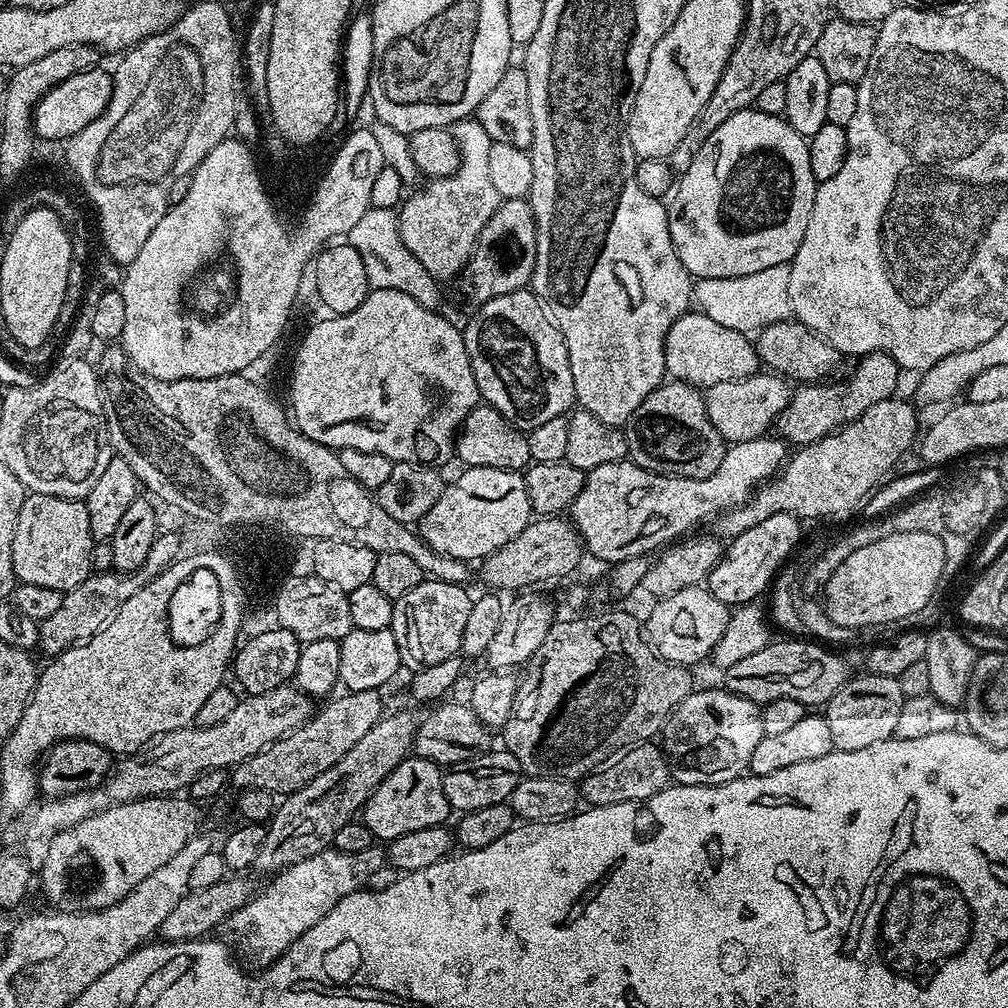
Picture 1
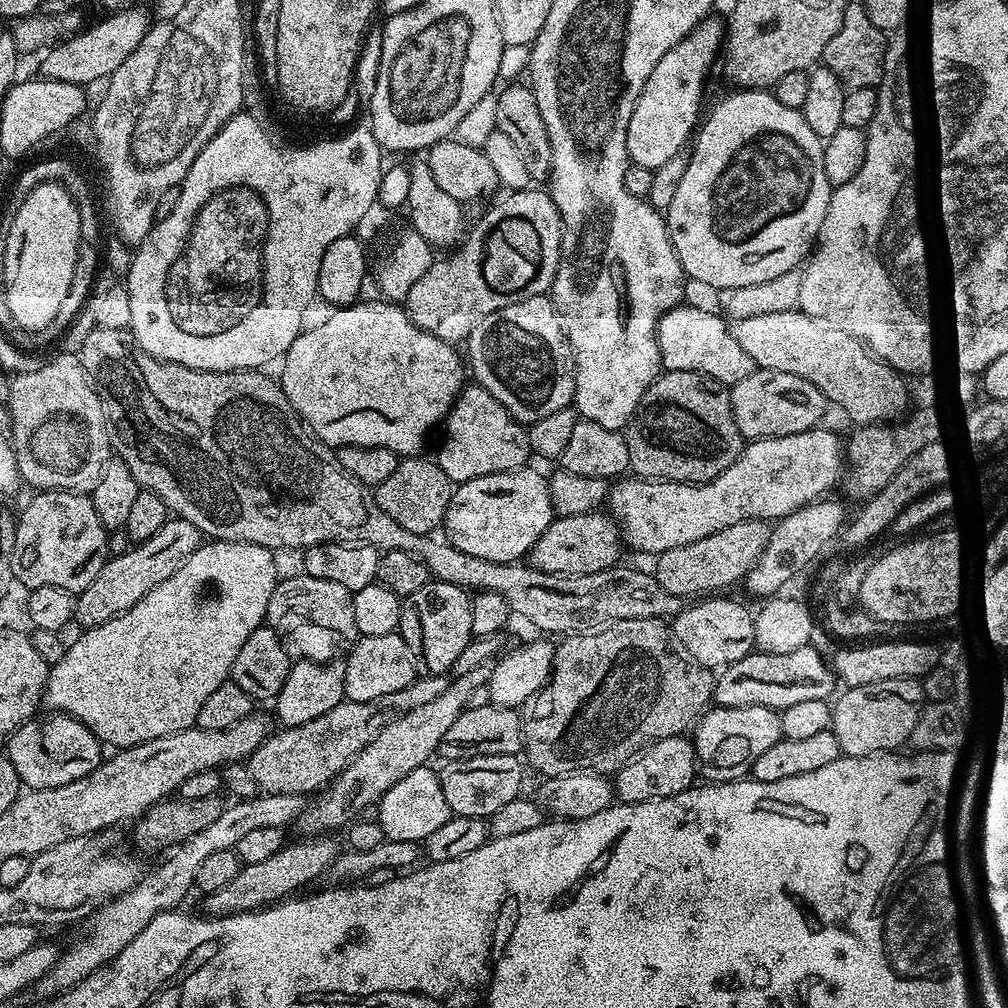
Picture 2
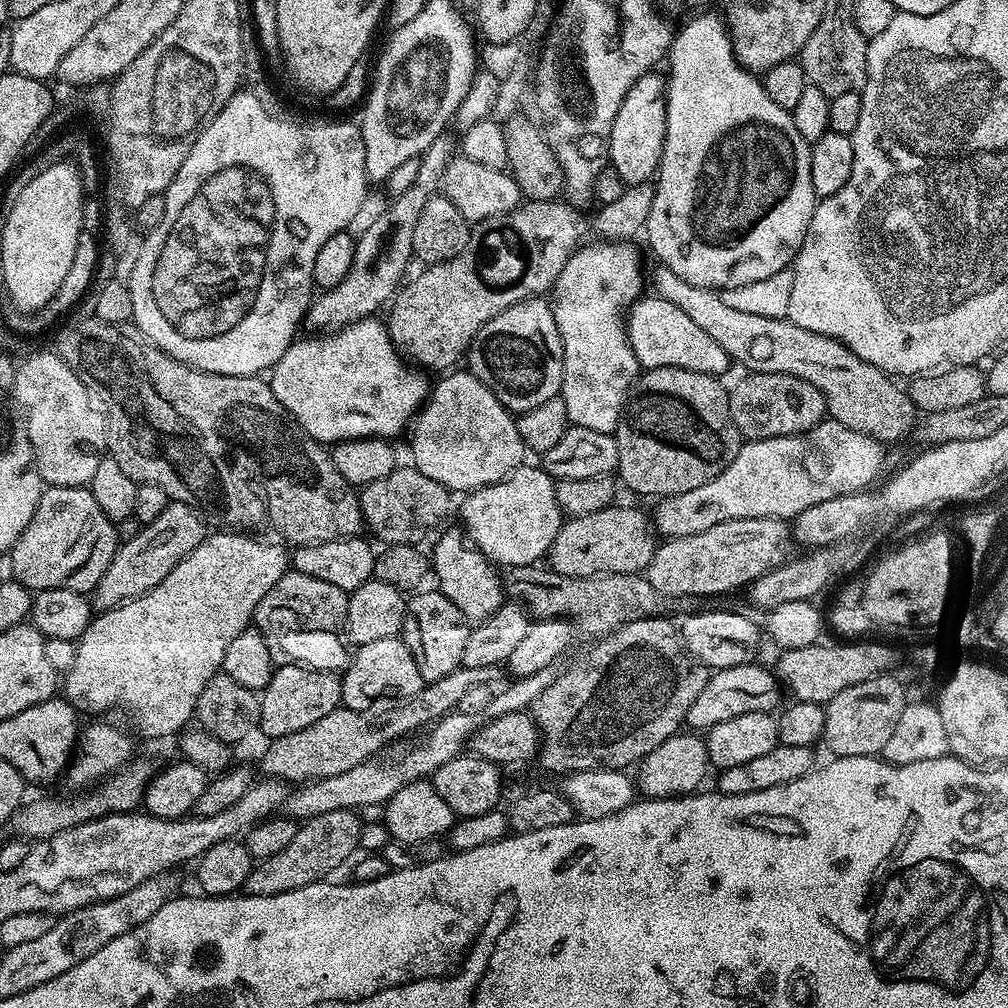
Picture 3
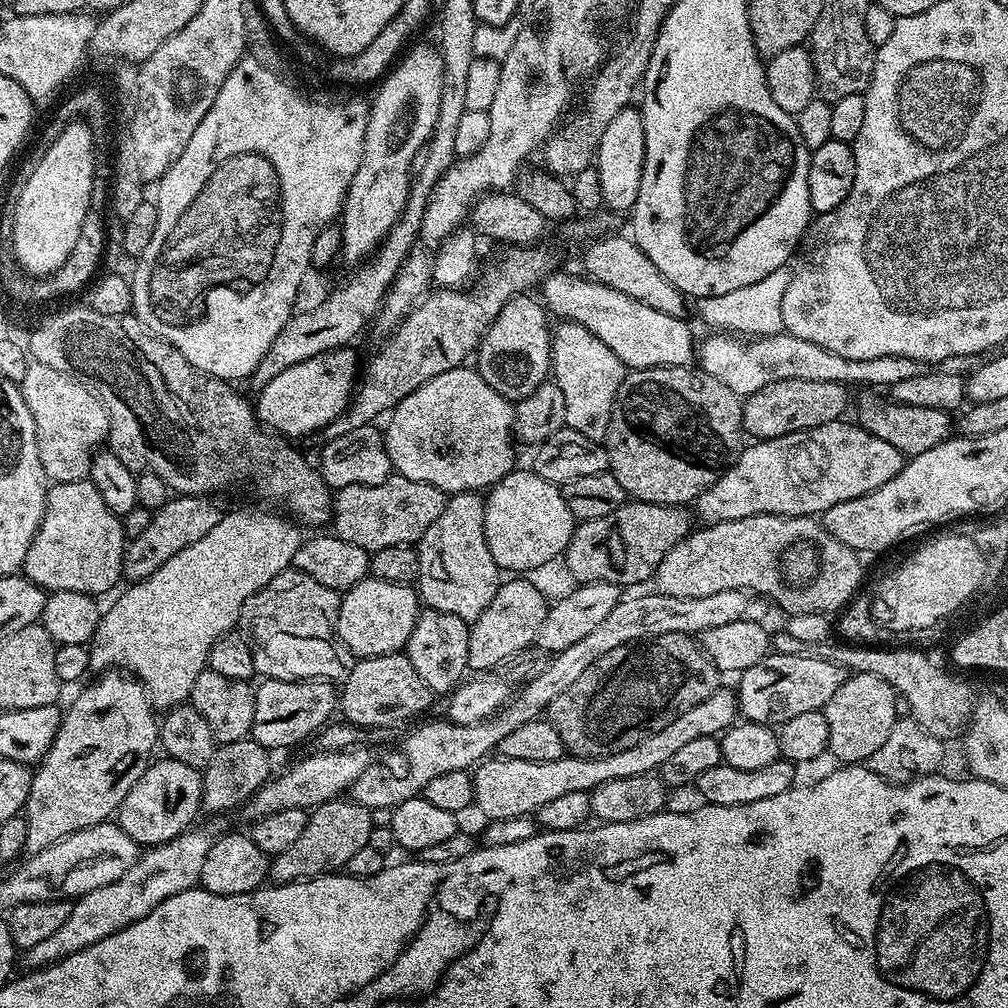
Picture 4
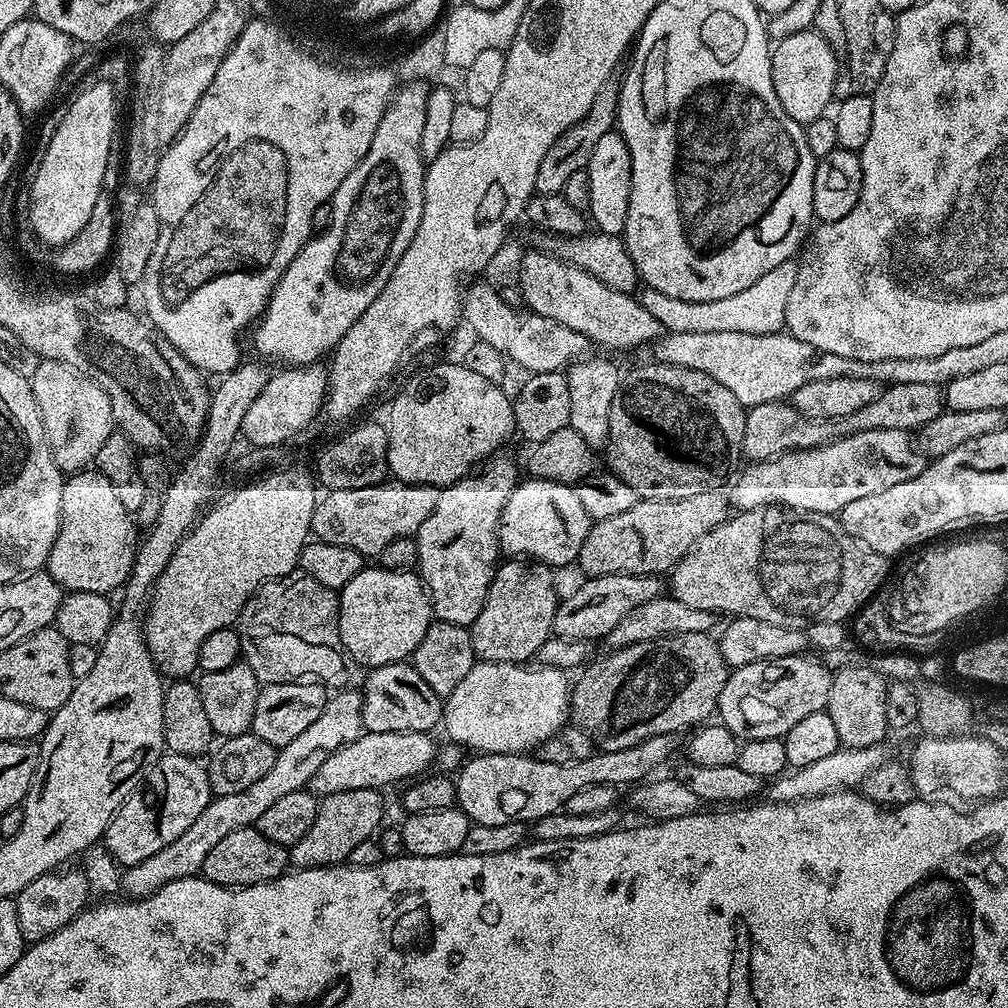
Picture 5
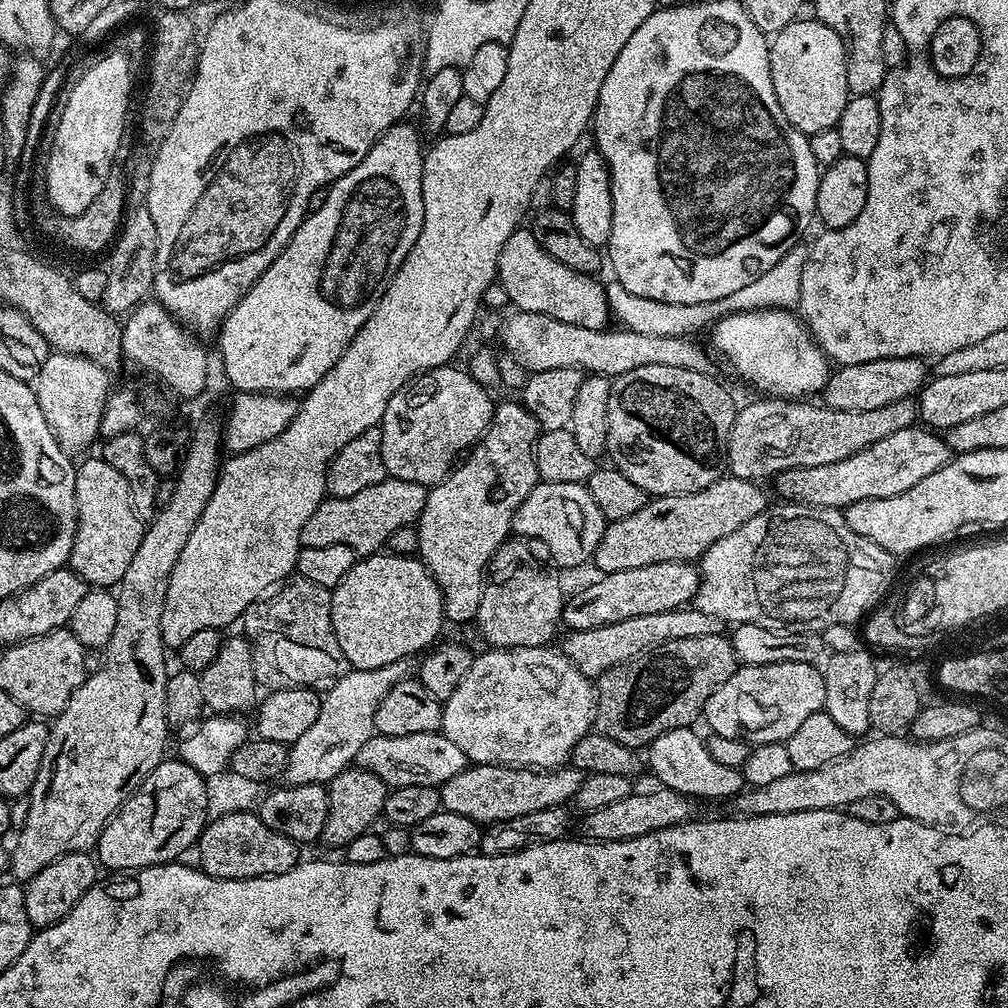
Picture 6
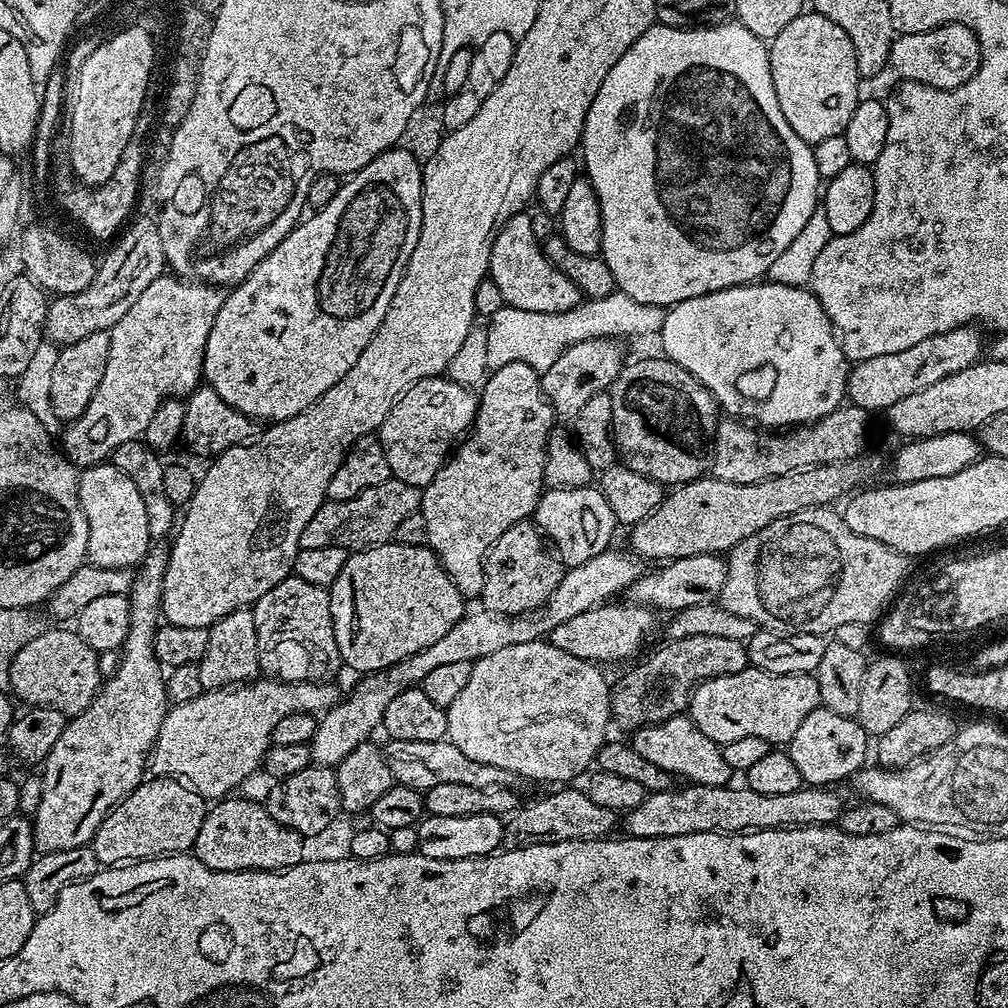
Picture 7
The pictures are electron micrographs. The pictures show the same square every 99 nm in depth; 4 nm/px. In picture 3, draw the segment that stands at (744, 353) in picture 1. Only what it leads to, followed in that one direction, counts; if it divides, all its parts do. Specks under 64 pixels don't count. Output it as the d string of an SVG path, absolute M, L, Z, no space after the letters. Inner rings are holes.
M648 294L631 305L626 312L626 331L628 345L634 350L641 369L681 368L720 378L730 367L726 350L722 350L722 346L718 346L702 326L678 310L674 302L663 300L661 296Z

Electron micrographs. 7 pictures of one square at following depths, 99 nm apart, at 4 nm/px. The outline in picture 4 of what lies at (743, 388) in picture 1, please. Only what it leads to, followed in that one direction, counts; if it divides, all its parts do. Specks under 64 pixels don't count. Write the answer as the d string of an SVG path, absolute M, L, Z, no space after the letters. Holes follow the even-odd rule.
M783 380L770 386L762 386L755 394L743 401L742 422L744 432L756 440L769 440L785 436L791 432L805 432L814 426L826 426L826 422L834 422L845 415L848 408L849 385L838 382L802 382L801 380Z

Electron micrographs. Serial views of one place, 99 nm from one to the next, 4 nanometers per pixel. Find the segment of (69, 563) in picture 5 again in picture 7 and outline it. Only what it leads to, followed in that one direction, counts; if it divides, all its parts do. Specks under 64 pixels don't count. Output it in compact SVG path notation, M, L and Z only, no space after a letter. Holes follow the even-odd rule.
M91 464L78 476L80 505L88 523L87 563L103 568L135 569L144 561L144 555L153 547L150 521L146 518L146 505L138 486L111 464Z

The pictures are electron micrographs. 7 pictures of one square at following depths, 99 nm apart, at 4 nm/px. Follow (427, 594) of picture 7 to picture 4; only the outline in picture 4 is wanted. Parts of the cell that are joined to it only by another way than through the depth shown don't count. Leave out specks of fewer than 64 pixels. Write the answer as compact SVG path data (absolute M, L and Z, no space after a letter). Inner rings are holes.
M365 578L341 595L336 633L353 657L385 656L407 645L421 611L422 601L413 585Z

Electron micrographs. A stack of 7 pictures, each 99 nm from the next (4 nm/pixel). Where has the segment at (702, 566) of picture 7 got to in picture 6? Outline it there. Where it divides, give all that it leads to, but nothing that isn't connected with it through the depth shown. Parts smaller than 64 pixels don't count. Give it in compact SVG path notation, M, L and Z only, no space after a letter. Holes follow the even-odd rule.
M654 562L654 566L638 566L638 570L618 570L601 575L600 580L585 586L564 601L563 623L573 632L594 630L598 626L610 626L614 622L626 622L626 618L638 618L638 614L662 614L666 610L683 608L696 599L700 585L700 569L695 563Z

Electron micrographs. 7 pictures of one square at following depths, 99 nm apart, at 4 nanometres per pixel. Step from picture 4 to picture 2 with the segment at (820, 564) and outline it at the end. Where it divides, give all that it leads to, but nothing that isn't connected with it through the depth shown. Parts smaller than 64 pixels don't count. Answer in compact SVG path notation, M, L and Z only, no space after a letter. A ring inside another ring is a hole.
M747 520L738 526L726 526L726 530L718 530L718 534L710 534L710 538L702 538L699 542L690 542L690 546L674 546L674 550L661 552L655 557L654 577L657 586L670 594L685 598L700 598L705 594L719 593L724 590L720 588L728 588L739 576L741 579L747 575L757 554L764 548L764 541L768 534L769 529L761 521Z

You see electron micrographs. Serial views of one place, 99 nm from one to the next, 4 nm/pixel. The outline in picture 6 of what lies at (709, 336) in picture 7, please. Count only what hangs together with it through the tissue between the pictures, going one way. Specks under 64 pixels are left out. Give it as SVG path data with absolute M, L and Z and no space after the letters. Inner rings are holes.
M764 309L762 311L733 312L715 321L712 342L715 348L726 358L731 368L742 379L751 382L759 393L779 399L801 399L806 394L821 393L832 368L830 361L813 339L803 321L789 309Z

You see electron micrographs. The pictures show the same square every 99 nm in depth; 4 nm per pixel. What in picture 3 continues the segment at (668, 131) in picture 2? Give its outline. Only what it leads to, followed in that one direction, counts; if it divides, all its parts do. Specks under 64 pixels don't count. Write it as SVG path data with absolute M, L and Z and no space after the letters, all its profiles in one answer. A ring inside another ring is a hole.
M649 74L633 82L622 106L618 106L614 126L608 135L611 171L628 186L649 183L655 177L656 167L662 158L662 146L666 138L666 80L663 75L656 75Z

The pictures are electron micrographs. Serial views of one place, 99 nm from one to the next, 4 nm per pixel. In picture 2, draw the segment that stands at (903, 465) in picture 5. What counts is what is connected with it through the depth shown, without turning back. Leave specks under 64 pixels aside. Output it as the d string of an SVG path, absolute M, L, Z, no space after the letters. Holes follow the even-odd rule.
M813 426L805 432L771 436L765 440L745 443L744 453L737 455L713 480L704 484L669 484L658 480L643 478L620 478L611 485L606 497L611 519L618 525L621 541L640 552L659 554L674 550L674 546L690 546L690 542L699 542L726 530L726 526L738 526L747 520L775 522L786 514L797 512L802 506L818 500L835 482L842 468L842 440L839 440L828 428Z

